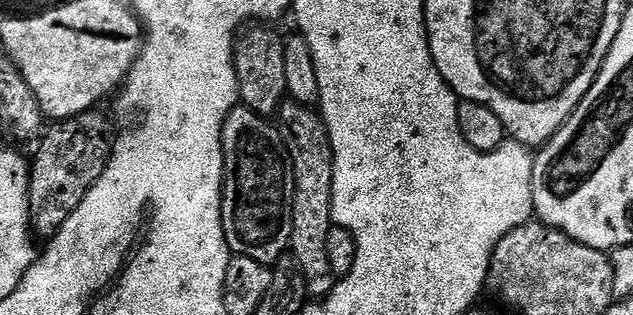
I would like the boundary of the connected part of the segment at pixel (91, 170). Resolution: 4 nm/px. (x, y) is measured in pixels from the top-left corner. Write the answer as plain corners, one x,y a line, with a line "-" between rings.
92,110
52,123
42,133
38,144
35,157
32,155
29,160
31,230
36,237
50,238
61,230
61,226
65,226
65,218
69,218
69,214
81,206
85,194
89,194
97,178
101,178
111,157
113,140
107,137
106,118
99,110

